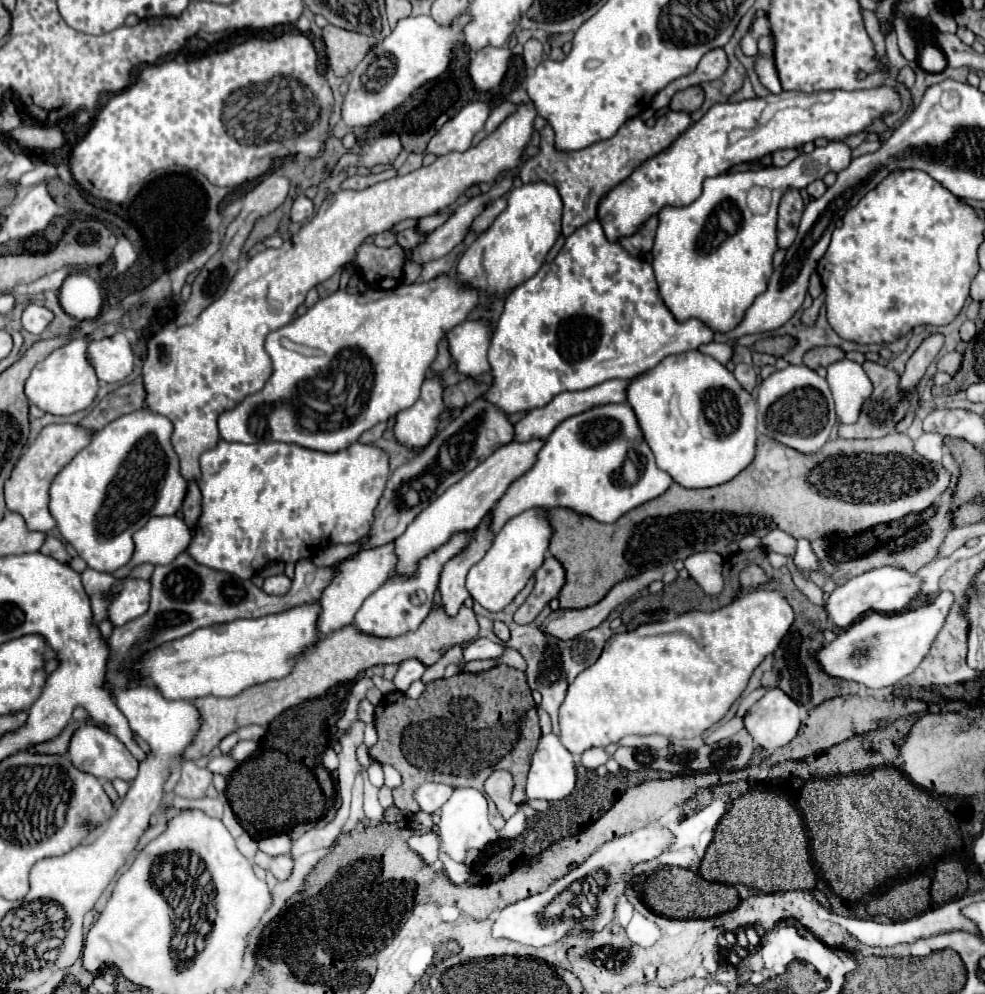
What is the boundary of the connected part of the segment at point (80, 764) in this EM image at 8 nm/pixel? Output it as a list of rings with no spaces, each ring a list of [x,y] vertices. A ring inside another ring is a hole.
[[[86,724],[80,730],[76,730],[76,734],[70,740],[70,748],[68,748],[68,756],[72,758],[72,764],[84,772],[94,774],[96,778],[120,778],[126,782],[132,782],[138,774],[138,766],[140,762],[124,748],[124,744],[110,732],[94,726],[94,724]]]

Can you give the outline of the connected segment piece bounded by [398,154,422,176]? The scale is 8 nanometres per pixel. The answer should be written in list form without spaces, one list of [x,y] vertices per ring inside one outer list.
[[[410,154],[408,160],[404,162],[404,166],[398,170],[398,176],[408,174],[408,172],[414,172],[414,170],[418,170],[420,166],[422,166],[422,154]]]

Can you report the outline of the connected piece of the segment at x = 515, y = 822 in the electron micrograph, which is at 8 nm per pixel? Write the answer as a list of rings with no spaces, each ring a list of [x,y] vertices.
[[[518,811],[511,818],[506,820],[504,827],[499,831],[499,838],[512,840],[522,834],[525,830],[525,815],[523,811]]]

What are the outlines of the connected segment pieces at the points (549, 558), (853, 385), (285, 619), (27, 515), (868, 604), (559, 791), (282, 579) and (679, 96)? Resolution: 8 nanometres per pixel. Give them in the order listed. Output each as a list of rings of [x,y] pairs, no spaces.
[[[546,554],[544,564],[536,570],[534,578],[536,578],[536,584],[534,584],[532,594],[514,614],[514,620],[518,624],[530,624],[542,612],[542,608],[548,606],[550,600],[558,596],[558,590],[564,584],[564,570],[552,554]]]
[[[838,360],[828,366],[826,376],[840,422],[856,422],[858,414],[872,394],[872,382],[864,368],[850,360]]]
[[[318,604],[298,606],[264,618],[234,620],[216,624],[214,628],[198,628],[192,634],[166,642],[158,650],[150,650],[138,666],[138,674],[152,682],[166,700],[194,700],[200,696],[236,696],[244,688],[278,680],[290,674],[294,658],[312,646],[320,634],[316,632]]]
[[[50,424],[42,428],[36,440],[26,448],[22,458],[16,462],[10,478],[4,484],[6,512],[22,514],[28,530],[50,532],[56,522],[48,512],[48,488],[54,476],[90,442],[90,434],[76,424]]]
[[[884,566],[884,568],[874,568],[870,572],[854,576],[846,584],[836,586],[836,590],[824,602],[824,610],[826,610],[828,618],[832,620],[832,624],[836,628],[848,628],[862,614],[872,612],[872,610],[884,612],[884,614],[902,612],[916,594],[920,594],[920,582],[918,582],[916,576],[912,576],[912,574],[908,574],[906,570],[900,570],[900,568]]]
[[[544,734],[540,738],[538,750],[532,756],[532,768],[528,772],[528,784],[526,784],[528,798],[542,798],[548,802],[564,800],[574,792],[574,788],[576,788],[576,766],[572,754],[560,744],[556,734]]]
[[[272,576],[272,578],[266,578],[264,580],[264,586],[262,586],[262,590],[266,592],[266,594],[270,594],[270,596],[282,596],[282,594],[286,594],[288,590],[290,590],[290,578],[286,578],[286,576]]]
[[[692,86],[692,88],[686,88],[686,90],[680,90],[674,94],[672,102],[670,102],[670,110],[674,112],[696,112],[704,102],[704,92],[700,86]]]

